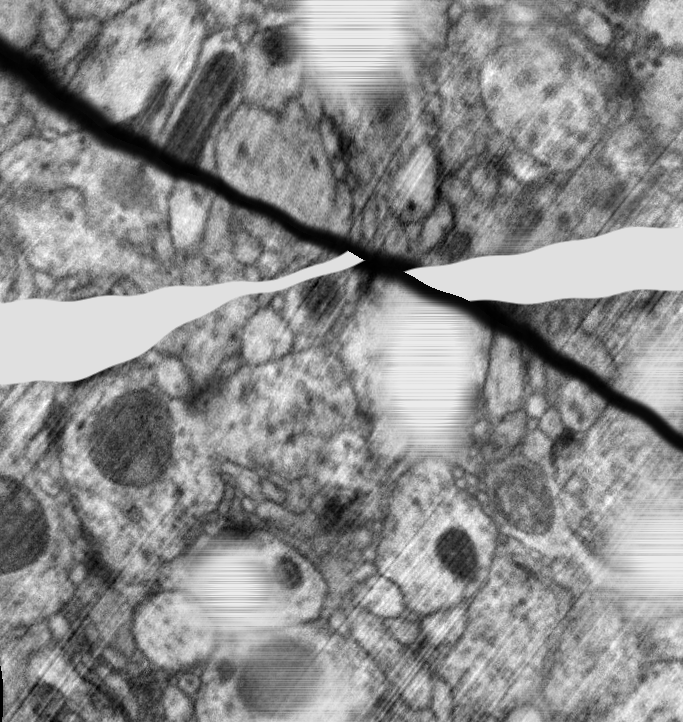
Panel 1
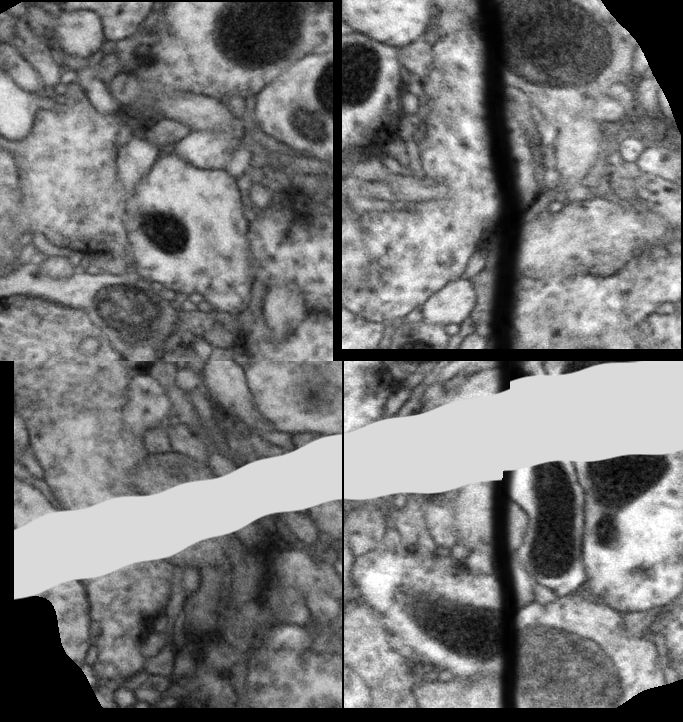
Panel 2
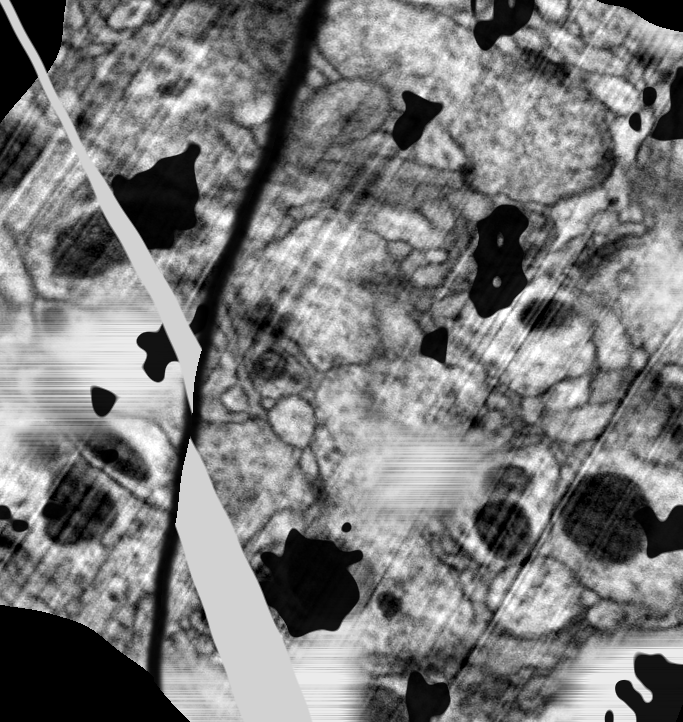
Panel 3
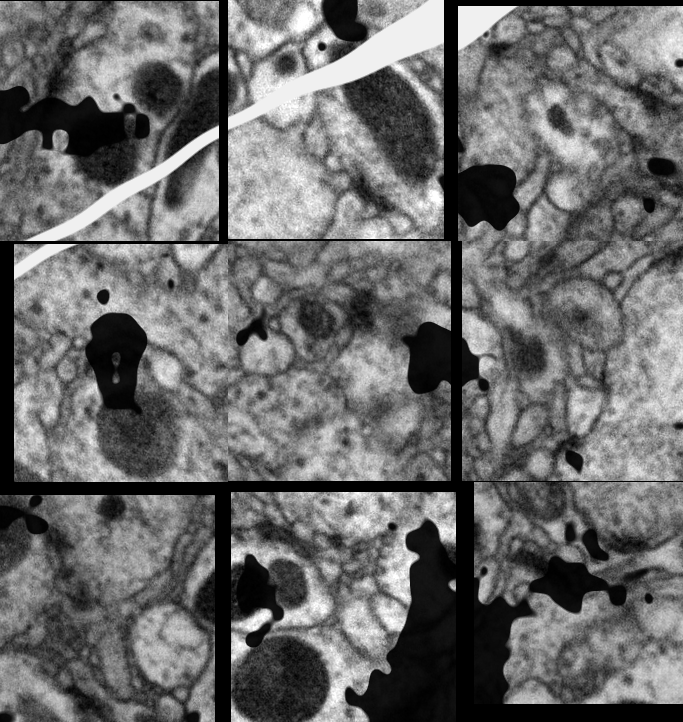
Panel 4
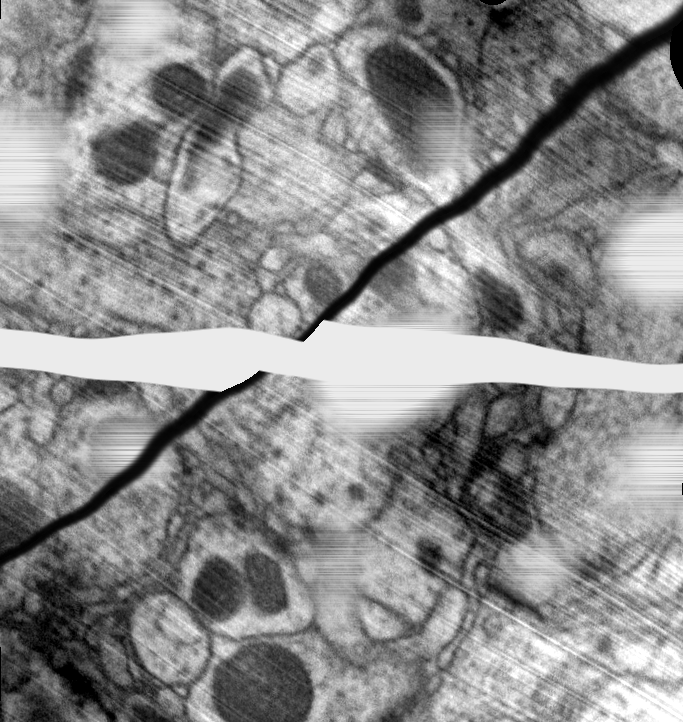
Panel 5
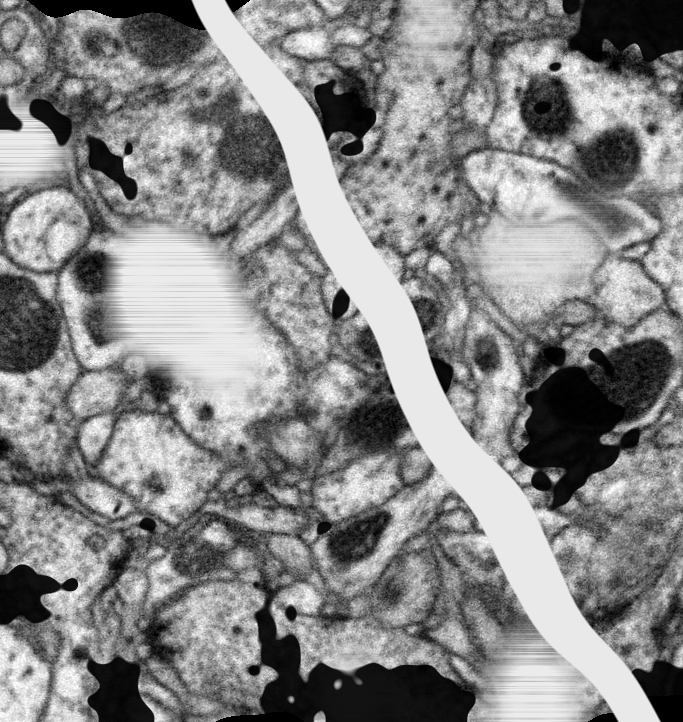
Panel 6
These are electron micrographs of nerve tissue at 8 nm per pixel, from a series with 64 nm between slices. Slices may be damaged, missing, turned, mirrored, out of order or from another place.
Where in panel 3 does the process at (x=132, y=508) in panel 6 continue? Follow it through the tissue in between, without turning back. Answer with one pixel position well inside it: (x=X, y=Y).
(x=614, y=349)

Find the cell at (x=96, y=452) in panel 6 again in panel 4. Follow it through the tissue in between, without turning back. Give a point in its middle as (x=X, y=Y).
(x=394, y=615)

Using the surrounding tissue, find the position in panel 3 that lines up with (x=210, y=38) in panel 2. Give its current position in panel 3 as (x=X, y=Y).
(x=634, y=480)

